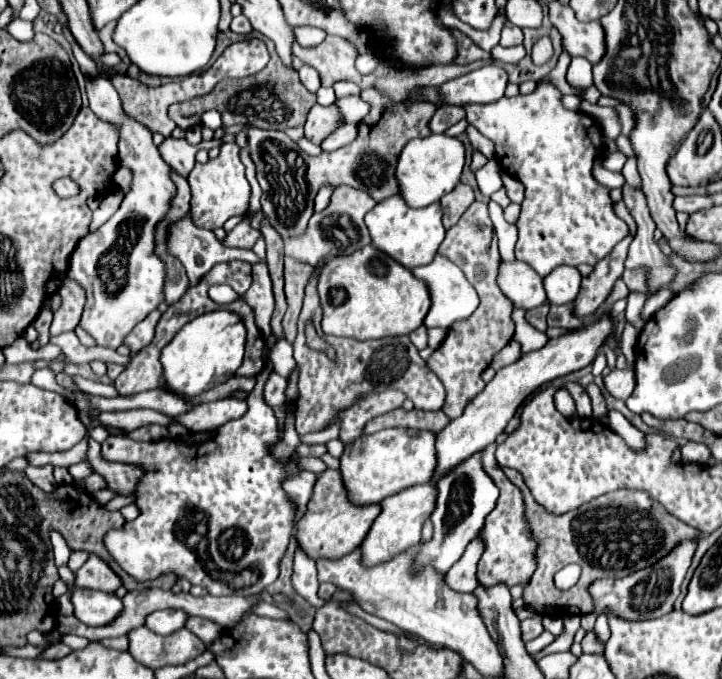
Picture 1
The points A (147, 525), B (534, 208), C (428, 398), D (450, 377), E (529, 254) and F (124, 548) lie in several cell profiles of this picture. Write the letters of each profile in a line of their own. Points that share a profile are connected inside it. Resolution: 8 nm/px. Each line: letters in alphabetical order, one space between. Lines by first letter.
A F
B E
C
D

